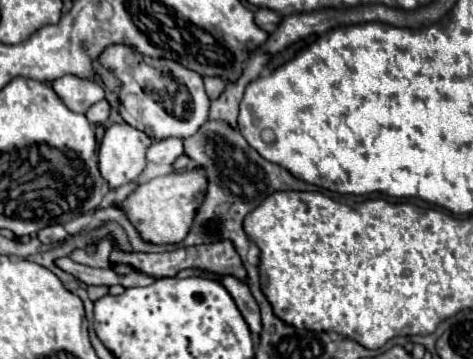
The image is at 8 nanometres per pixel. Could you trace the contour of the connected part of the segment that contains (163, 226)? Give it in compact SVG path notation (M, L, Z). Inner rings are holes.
M191 169L185 173L169 173L155 177L147 183L137 185L123 201L113 203L123 209L131 225L139 231L141 239L155 245L175 245L185 239L195 217L195 209L201 205L205 195L205 173Z

